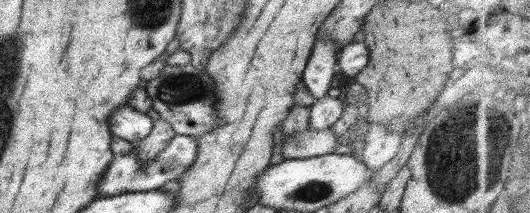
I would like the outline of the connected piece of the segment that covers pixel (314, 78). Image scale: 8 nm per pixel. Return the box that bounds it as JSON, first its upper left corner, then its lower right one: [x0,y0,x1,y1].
[301,39,339,100]

